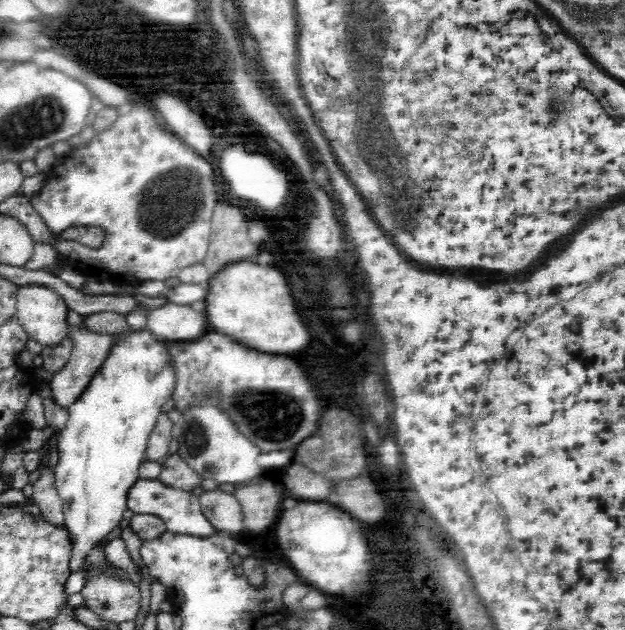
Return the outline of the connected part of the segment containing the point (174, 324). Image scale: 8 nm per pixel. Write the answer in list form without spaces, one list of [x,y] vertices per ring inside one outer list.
[[[166,303],[162,308],[147,311],[146,327],[158,340],[172,343],[194,340],[206,334],[206,316],[191,305]]]

